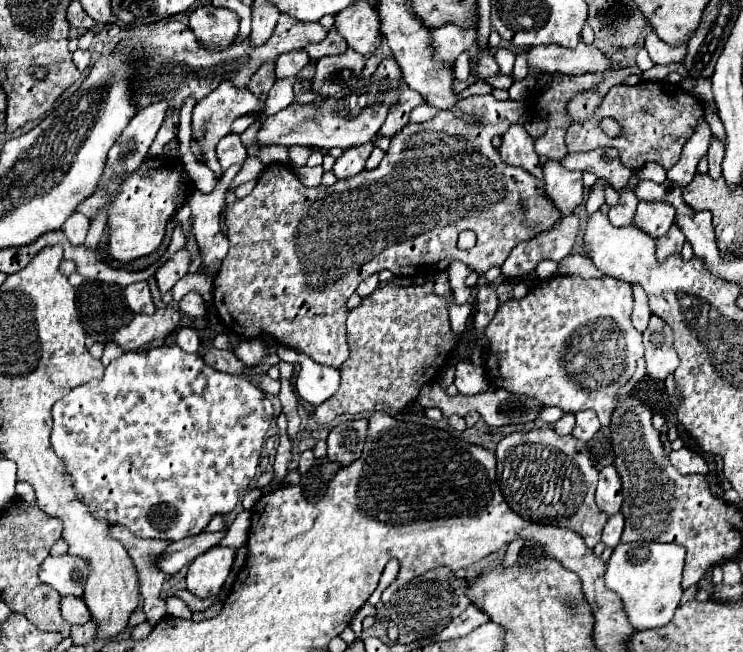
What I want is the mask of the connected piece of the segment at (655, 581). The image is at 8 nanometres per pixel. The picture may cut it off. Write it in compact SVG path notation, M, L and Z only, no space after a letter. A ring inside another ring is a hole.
M621 543L605 571L605 587L623 601L625 615L635 629L661 629L671 619L681 601L681 571L685 551L673 543Z

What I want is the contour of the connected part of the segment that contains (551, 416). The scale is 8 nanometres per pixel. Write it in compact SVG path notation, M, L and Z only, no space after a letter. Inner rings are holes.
M543 407L541 415L539 415L539 421L543 421L543 423L555 423L561 415L563 415L563 411L559 407Z

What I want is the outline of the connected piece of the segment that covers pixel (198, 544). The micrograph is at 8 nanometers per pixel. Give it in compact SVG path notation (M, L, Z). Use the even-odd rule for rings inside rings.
M223 529L219 533L199 533L199 535L185 537L185 539L179 539L175 543L171 543L165 549L165 553L161 555L159 567L165 573L175 575L183 565L191 563L195 557L199 557L205 551L209 551L211 547L219 545L219 541L225 537L225 533L227 533L227 529Z

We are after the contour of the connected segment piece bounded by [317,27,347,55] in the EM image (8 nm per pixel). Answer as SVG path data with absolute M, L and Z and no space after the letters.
M335 27L329 31L329 37L325 41L321 41L317 47L323 49L323 55L343 55L347 51L345 41L339 39L339 35L335 33Z

